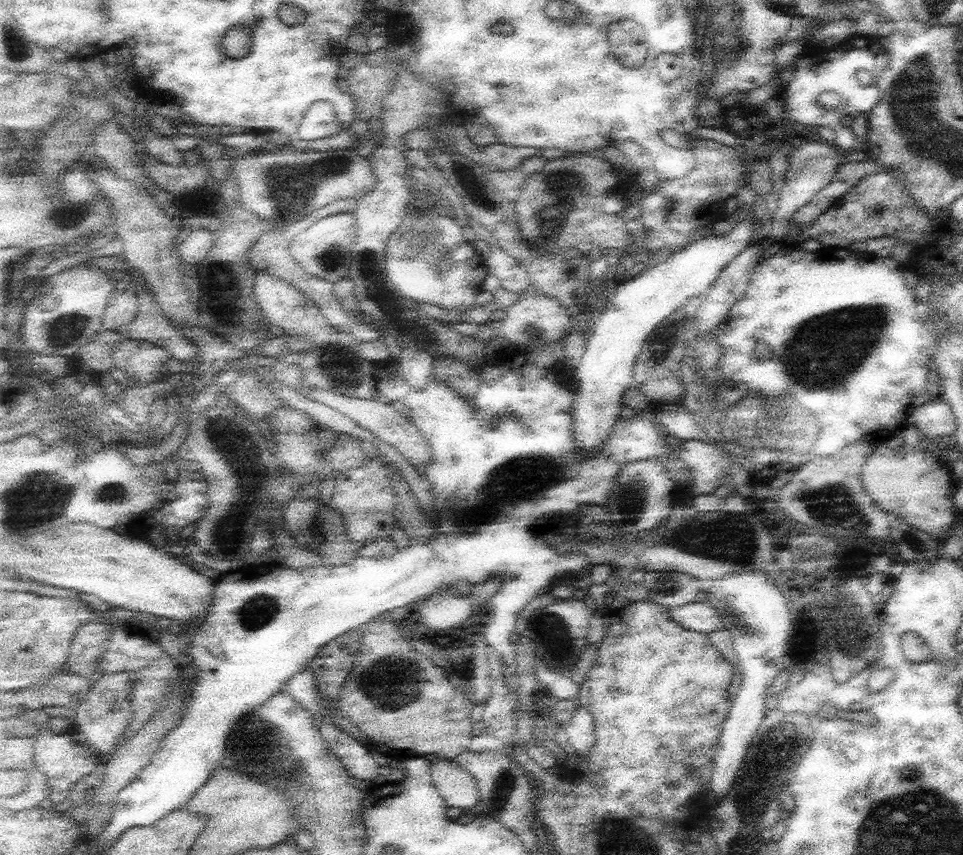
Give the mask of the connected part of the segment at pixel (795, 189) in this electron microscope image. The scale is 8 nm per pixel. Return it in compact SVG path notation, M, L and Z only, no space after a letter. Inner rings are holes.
M806 142L802 148L798 150L789 158L790 166L787 168L785 174L786 180L784 187L782 187L779 200L779 209L772 218L772 238L780 240L785 238L791 228L791 220L794 213L797 213L800 208L806 206L812 201L814 196L828 184L836 170L841 164L842 156L836 149L832 147L832 143L828 142Z

